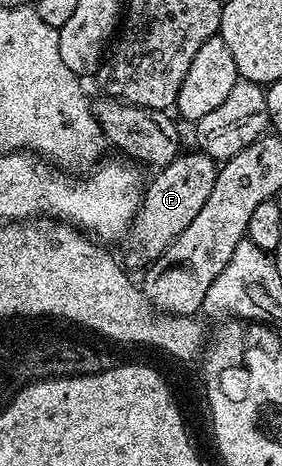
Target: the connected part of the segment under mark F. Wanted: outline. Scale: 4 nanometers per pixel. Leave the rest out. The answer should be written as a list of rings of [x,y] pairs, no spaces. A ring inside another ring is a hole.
[[[191,149],[190,152],[180,153],[170,164],[159,167],[153,173],[154,180],[147,182],[144,187],[142,204],[138,206],[138,212],[134,218],[128,234],[125,236],[127,268],[149,268],[150,264],[163,255],[188,229],[188,225],[196,218],[196,213],[204,209],[204,201],[208,201],[208,193],[212,193],[212,185],[216,185],[219,164],[210,155],[203,151]]]

